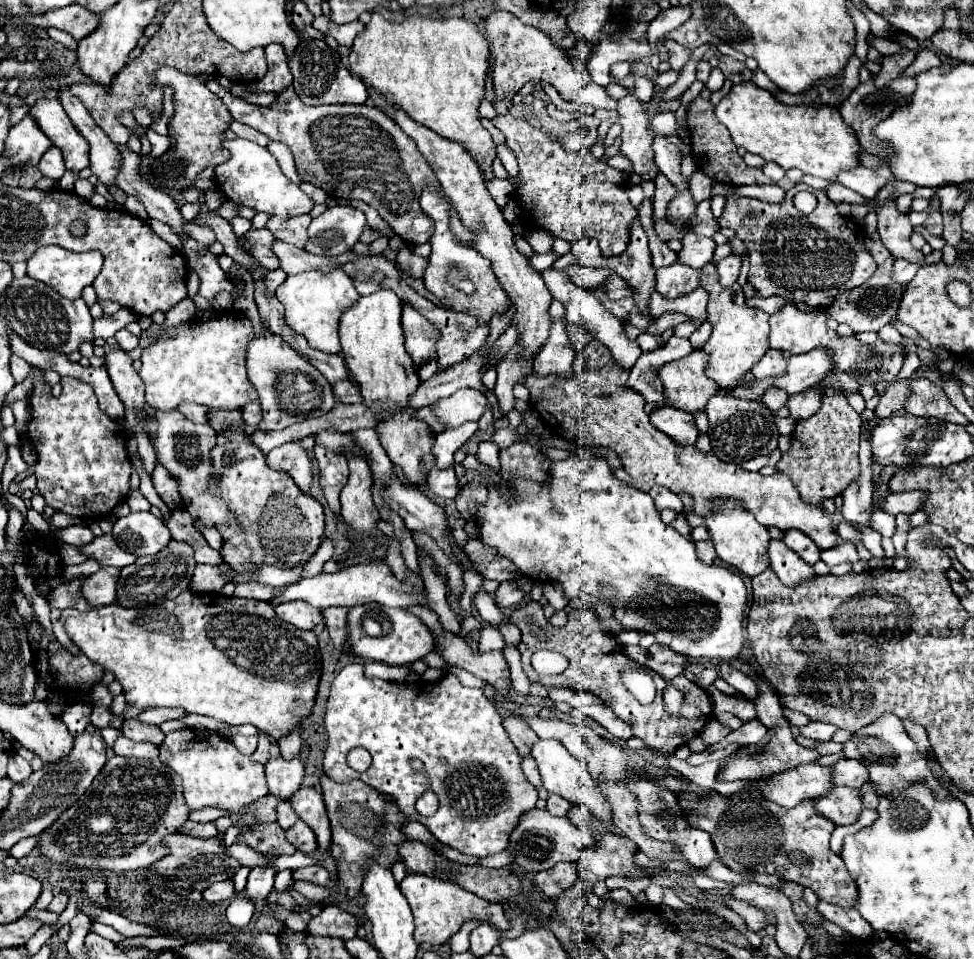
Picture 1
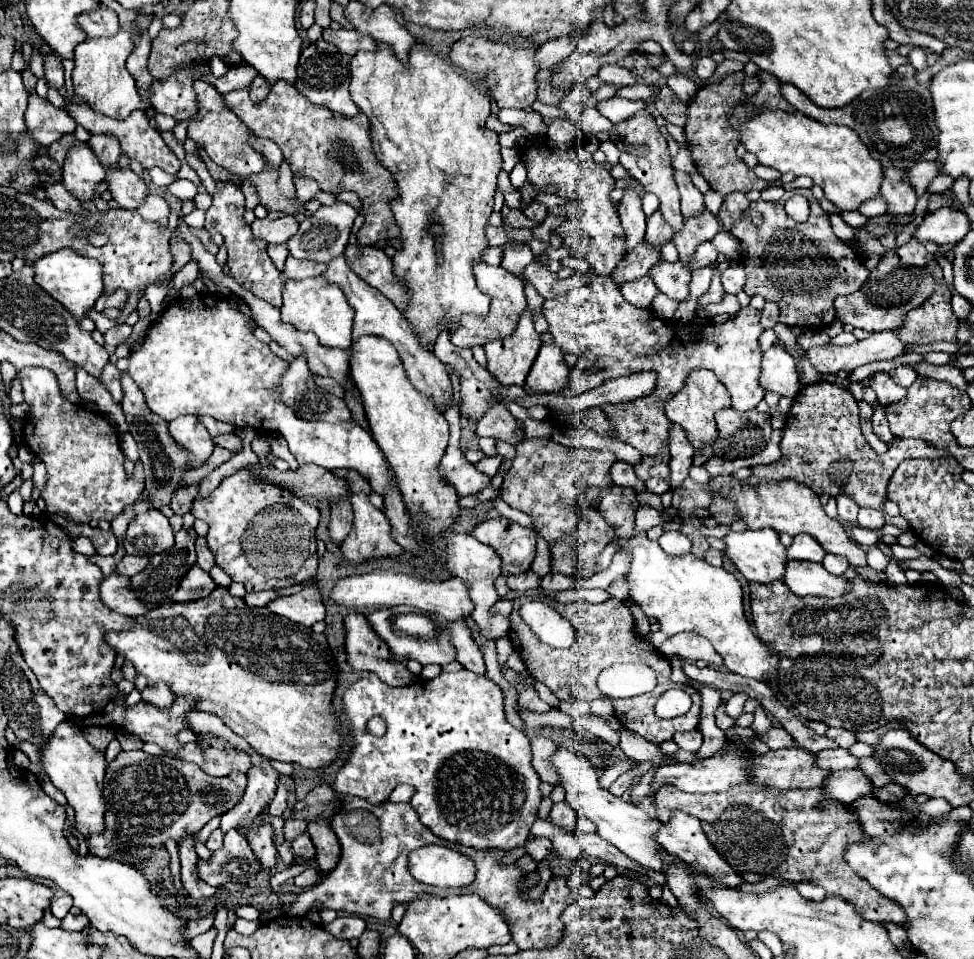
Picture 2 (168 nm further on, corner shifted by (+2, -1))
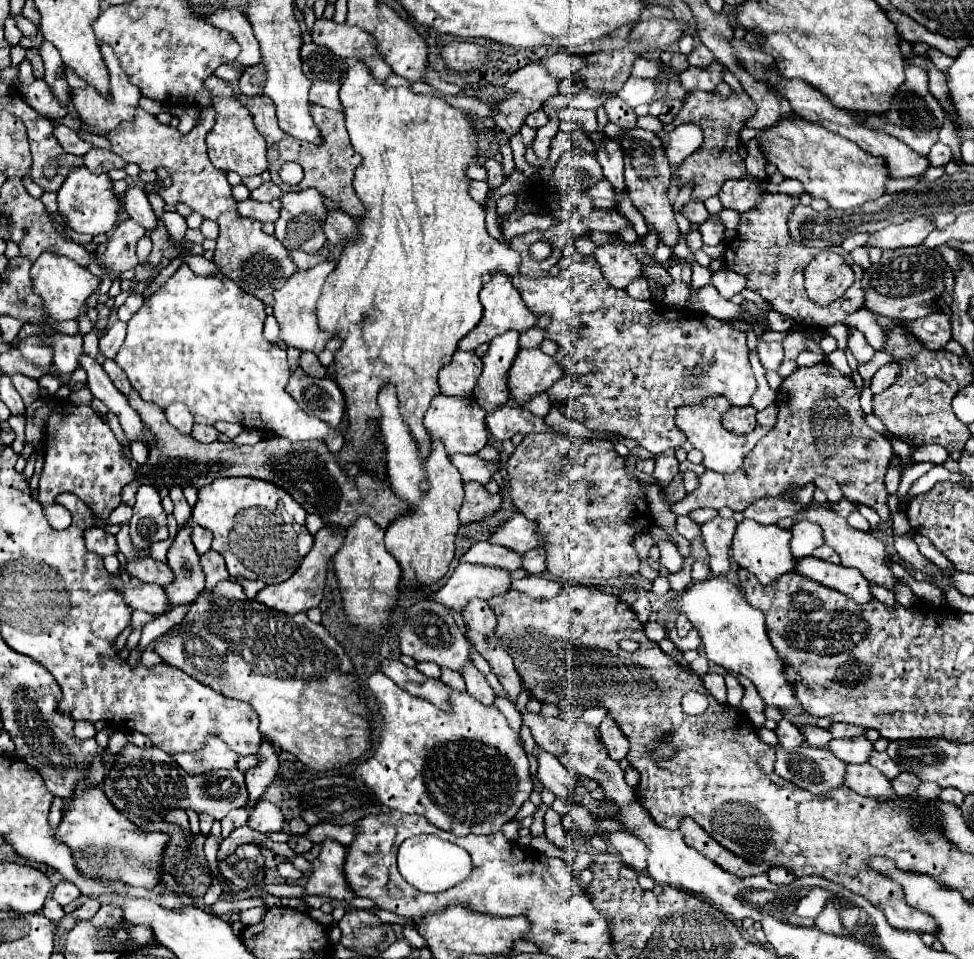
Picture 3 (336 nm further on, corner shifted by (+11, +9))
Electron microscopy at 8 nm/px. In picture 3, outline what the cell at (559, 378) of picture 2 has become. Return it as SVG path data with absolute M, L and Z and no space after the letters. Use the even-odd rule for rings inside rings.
M523 348L513 362L507 386L511 398L515 398L519 404L525 404L531 400L531 396L547 392L561 376L563 370L553 356L541 352L539 348Z

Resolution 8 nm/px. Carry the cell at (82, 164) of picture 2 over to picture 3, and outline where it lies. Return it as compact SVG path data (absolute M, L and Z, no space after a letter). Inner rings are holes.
M77 166L75 170L71 170L57 192L57 202L67 226L71 226L75 232L97 236L109 232L117 222L119 202L111 190L111 180L107 178L107 174L93 174L91 170L87 170L87 166Z

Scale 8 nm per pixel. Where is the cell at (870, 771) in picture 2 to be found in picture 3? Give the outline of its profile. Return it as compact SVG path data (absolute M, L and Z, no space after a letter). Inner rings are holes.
M873 750L871 752L871 758L869 758L869 764L871 766L875 766L885 778L889 778L889 780L893 780L901 770L899 770L899 766L895 766L895 762L885 754L885 752L877 752L877 750Z

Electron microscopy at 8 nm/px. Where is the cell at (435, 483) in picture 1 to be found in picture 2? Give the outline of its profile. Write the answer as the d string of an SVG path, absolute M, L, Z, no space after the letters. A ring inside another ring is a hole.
M454 405L444 412L444 417L449 424L450 442L446 454L442 458L442 474L446 480L456 488L458 496L472 496L490 486L490 478L474 468L460 450L461 416L459 407Z

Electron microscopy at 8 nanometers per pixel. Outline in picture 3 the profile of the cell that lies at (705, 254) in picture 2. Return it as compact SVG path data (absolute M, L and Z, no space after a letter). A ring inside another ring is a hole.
M707 220L703 224L697 226L697 230L701 232L701 238L707 246L717 246L721 244L723 240L723 234L725 234L725 226L719 222L719 220Z

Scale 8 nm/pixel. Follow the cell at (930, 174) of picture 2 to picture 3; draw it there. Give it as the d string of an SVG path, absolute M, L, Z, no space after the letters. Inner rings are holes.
M937 142L937 144L931 148L927 159L929 160L930 166L945 166L945 164L951 160L951 150L949 150L947 146L943 146L941 142Z

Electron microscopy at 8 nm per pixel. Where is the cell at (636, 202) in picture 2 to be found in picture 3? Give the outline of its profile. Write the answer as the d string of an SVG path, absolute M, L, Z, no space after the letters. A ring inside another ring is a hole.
M607 138L601 144L595 158L601 164L605 178L615 188L615 200L619 202L623 196L629 196L627 194L627 184L625 184L625 178L623 178L623 150L621 150L621 144L617 140Z

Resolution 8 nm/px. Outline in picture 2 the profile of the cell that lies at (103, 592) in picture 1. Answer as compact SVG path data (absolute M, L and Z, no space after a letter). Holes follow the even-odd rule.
M112 574L102 580L100 598L108 608L124 616L142 616L160 606L160 604L144 604L144 600L140 600L134 594L130 578L120 576L120 574Z

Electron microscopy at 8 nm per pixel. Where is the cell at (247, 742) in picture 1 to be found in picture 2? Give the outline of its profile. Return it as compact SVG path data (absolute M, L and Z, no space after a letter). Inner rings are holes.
M206 738L206 740L198 740L196 742L200 746L200 750L204 752L204 766L202 770L210 776L230 776L232 772L240 772L240 774L248 774L252 764L250 764L250 756L242 750L228 750L226 744L222 740L216 738Z

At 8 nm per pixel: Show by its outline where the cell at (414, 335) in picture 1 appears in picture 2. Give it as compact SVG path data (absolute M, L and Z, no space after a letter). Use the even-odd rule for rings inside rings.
M348 244L344 256L352 270L370 286L378 288L386 298L390 298L396 308L406 312L408 294L400 286L400 282L392 274L392 260L384 254L382 248L376 246L360 246Z

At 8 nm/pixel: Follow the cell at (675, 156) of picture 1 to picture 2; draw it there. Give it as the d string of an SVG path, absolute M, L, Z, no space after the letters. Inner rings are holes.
M676 172L674 180L676 180L680 196L682 196L682 216L684 218L700 216L704 212L704 194L692 184L688 174Z

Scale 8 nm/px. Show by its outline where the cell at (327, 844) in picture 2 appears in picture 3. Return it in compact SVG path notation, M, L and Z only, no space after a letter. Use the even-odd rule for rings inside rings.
M325 838L319 856L311 862L313 870L305 884L305 896L329 896L335 900L353 898L343 876L343 862L345 846L333 838Z

